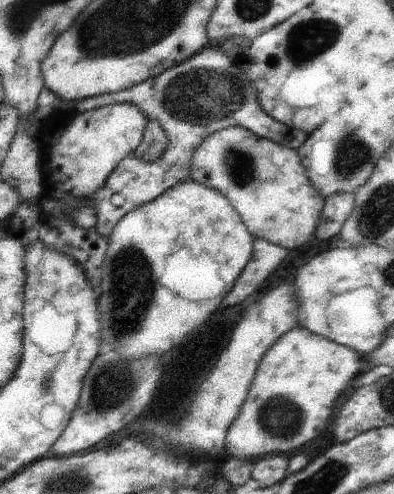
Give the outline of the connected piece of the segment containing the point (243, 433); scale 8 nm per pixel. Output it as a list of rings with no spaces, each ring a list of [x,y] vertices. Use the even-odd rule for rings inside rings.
[[[304,326],[293,328],[280,336],[276,344],[264,354],[256,378],[248,390],[248,396],[236,420],[229,427],[226,437],[226,453],[234,458],[260,459],[266,455],[290,455],[303,444],[321,438],[326,424],[332,416],[334,403],[340,393],[350,385],[358,372],[365,372],[368,366],[366,358],[352,348],[346,348],[337,342],[322,338]]]

